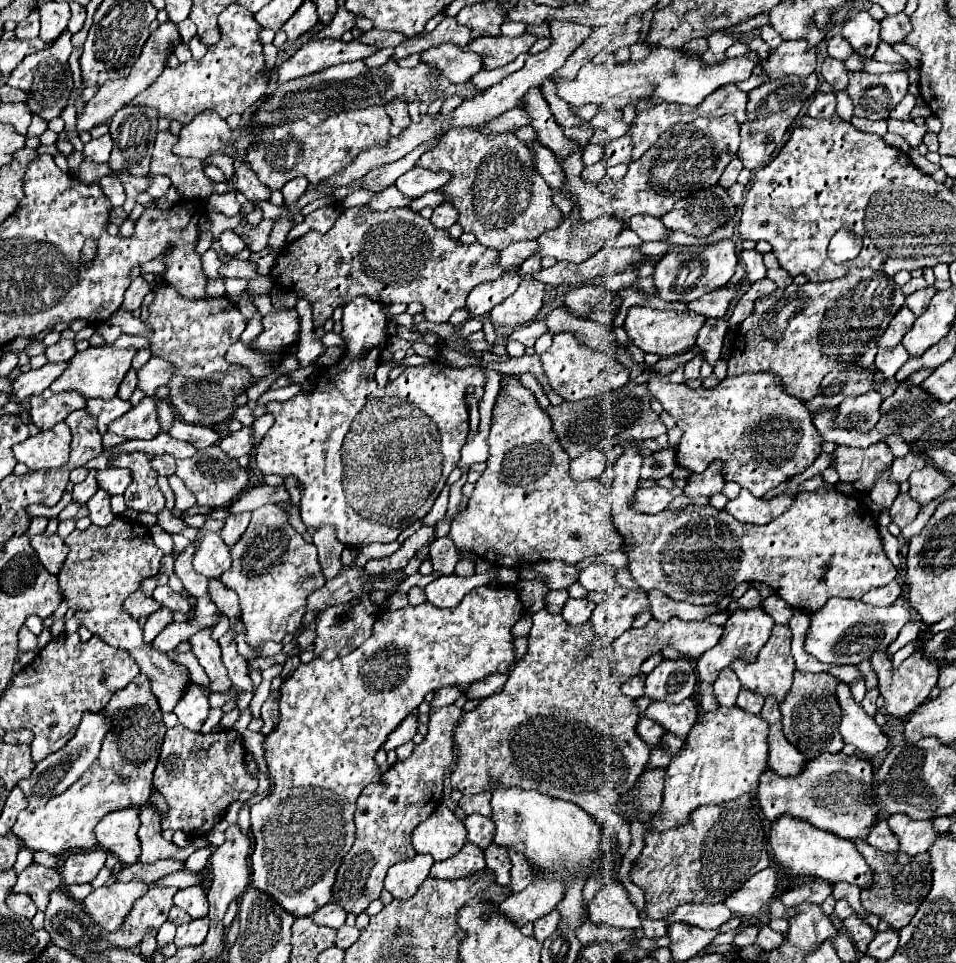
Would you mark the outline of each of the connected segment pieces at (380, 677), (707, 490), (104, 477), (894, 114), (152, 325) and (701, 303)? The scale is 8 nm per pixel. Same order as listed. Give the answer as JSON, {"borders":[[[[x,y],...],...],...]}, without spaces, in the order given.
{"borders":[[[[478,586],[474,590],[470,590],[464,600],[454,606],[454,608],[438,608],[430,602],[422,602],[418,606],[408,604],[402,610],[394,610],[394,612],[384,612],[378,616],[376,624],[374,624],[374,634],[352,654],[348,656],[340,656],[332,662],[324,662],[320,658],[314,658],[308,664],[300,664],[296,668],[296,672],[282,682],[280,686],[280,722],[276,724],[276,728],[264,738],[264,758],[268,764],[268,770],[276,782],[276,790],[264,798],[262,802],[254,804],[250,808],[250,822],[252,822],[252,834],[254,834],[254,852],[252,852],[252,882],[250,886],[256,890],[264,890],[268,892],[284,910],[288,910],[294,916],[310,916],[314,914],[314,910],[322,908],[326,902],[330,902],[332,898],[332,884],[336,878],[336,870],[340,866],[342,856],[352,848],[354,842],[354,812],[356,812],[356,800],[360,796],[360,792],[368,786],[368,784],[378,784],[382,782],[382,772],[378,768],[378,764],[374,762],[374,754],[382,748],[382,744],[386,742],[386,738],[400,726],[400,722],[412,714],[422,702],[424,696],[428,692],[434,692],[442,686],[468,686],[480,678],[486,678],[490,674],[502,672],[506,674],[512,666],[514,660],[514,646],[512,646],[512,634],[510,628],[520,620],[520,616],[524,614],[524,604],[516,592],[514,586],[500,586],[500,588],[492,588],[492,586]]],[[[720,462],[712,464],[702,474],[692,474],[684,486],[684,496],[714,496],[724,488],[724,478],[720,476]]],[[[106,468],[96,472],[96,482],[98,488],[106,490],[108,494],[124,494],[126,486],[132,482],[130,470],[124,468]]],[[[908,94],[898,106],[894,106],[894,110],[890,110],[890,118],[896,118],[896,120],[912,120],[910,118],[910,112],[912,112],[914,106],[916,106],[916,96],[914,94]]],[[[172,286],[154,288],[154,302],[148,306],[146,328],[152,332],[150,352],[172,364],[174,374],[168,382],[170,404],[176,408],[182,420],[202,426],[218,426],[230,422],[238,408],[234,398],[248,390],[258,380],[238,364],[226,362],[226,350],[238,342],[248,318],[240,314],[238,306],[228,298],[182,298]]],[[[740,282],[736,284],[728,284],[728,286],[722,286],[718,290],[712,290],[712,292],[706,292],[702,298],[694,300],[694,302],[688,302],[688,310],[692,312],[700,312],[704,314],[706,318],[712,318],[712,316],[726,316],[728,308],[730,308],[730,302],[736,298],[738,294],[738,286]]]]}

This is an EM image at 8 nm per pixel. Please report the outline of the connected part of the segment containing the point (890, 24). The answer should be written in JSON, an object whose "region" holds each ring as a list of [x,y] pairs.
{"region":[[[900,12],[896,16],[886,16],[882,22],[882,40],[888,44],[898,44],[906,40],[906,34],[910,34],[910,18]]]}

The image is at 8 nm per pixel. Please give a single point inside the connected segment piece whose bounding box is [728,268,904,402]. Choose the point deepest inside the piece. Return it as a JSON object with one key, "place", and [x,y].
{"place":[802,332]}

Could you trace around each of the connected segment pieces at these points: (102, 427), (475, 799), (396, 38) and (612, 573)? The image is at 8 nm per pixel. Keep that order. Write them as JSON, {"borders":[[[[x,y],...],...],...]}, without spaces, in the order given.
{"borders":[[[[114,396],[112,400],[98,400],[98,398],[94,398],[94,400],[90,400],[86,404],[88,414],[92,414],[96,418],[96,422],[98,422],[98,432],[100,434],[106,434],[110,422],[114,422],[116,418],[126,414],[130,408],[132,408],[132,404],[122,400],[122,398],[118,398],[118,396]]],[[[482,792],[482,794],[472,794],[472,796],[464,796],[458,806],[466,812],[466,814],[482,814],[490,818],[490,792]]],[[[372,28],[370,32],[364,32],[358,40],[364,42],[364,44],[370,44],[370,46],[376,46],[376,48],[388,48],[388,46],[394,48],[400,42],[404,42],[406,36],[402,36],[398,32],[382,32],[382,30]]],[[[592,564],[580,572],[578,582],[590,592],[594,590],[594,592],[610,594],[610,590],[614,590],[618,586],[616,584],[616,568],[610,564]]]]}

